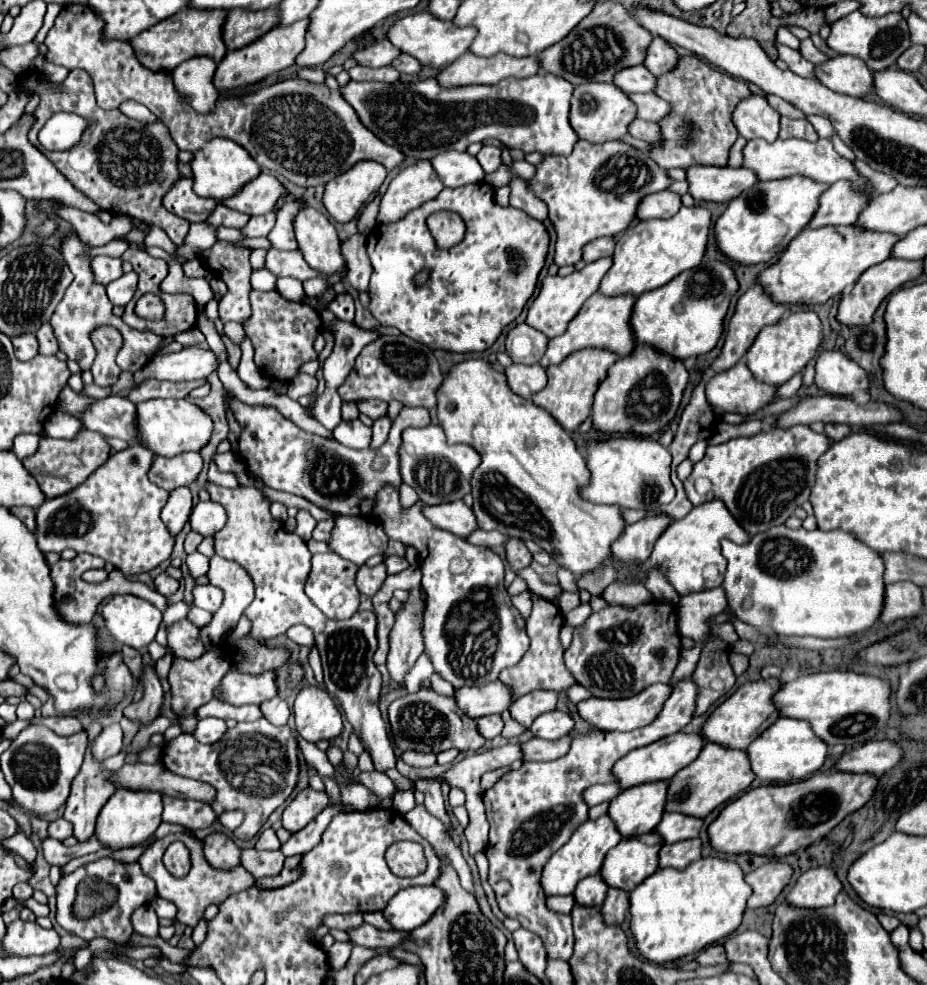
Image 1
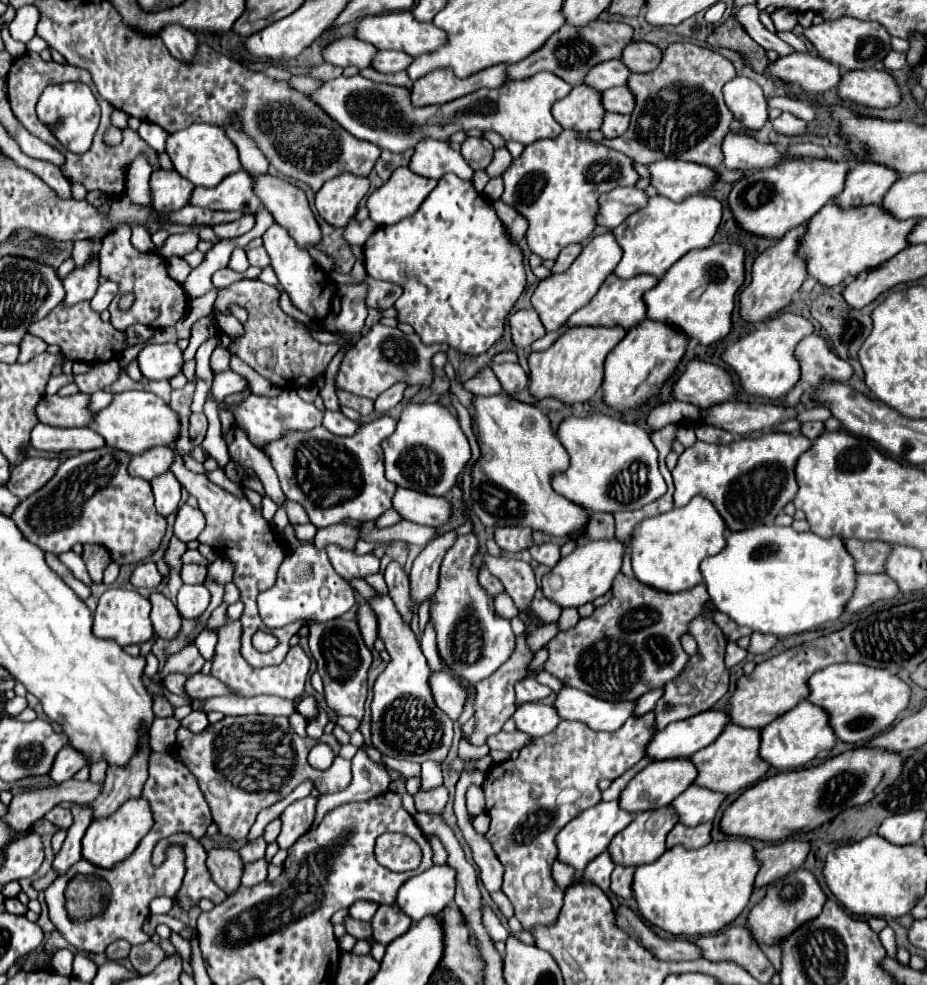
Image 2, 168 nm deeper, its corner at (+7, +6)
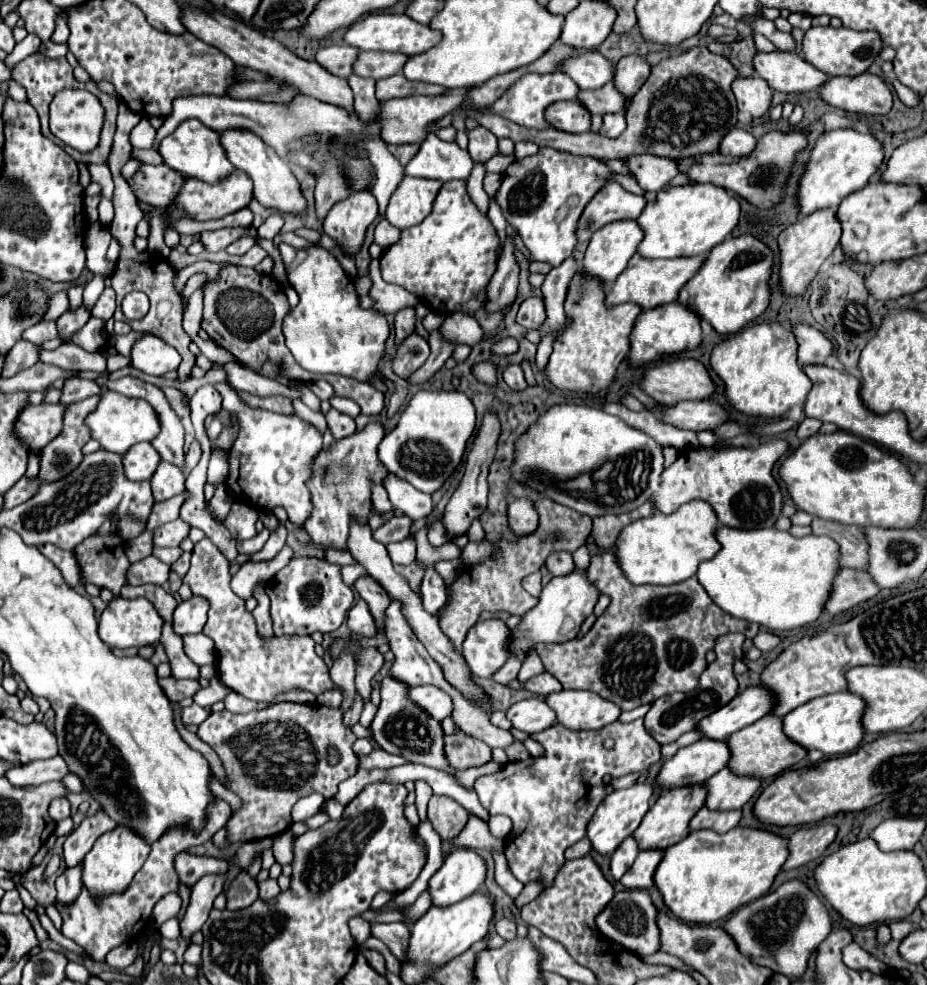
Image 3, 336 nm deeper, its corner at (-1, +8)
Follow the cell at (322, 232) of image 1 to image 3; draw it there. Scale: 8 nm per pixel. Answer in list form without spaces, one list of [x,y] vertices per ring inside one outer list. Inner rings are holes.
[[[239,128],[223,130],[219,136],[221,136],[221,146],[227,154],[227,160],[235,168],[245,170],[247,176],[253,180],[253,198],[259,204],[275,208],[275,210],[291,212],[291,214],[297,214],[297,212],[305,210],[305,198],[299,190],[297,178],[293,176],[287,160],[279,158],[277,152],[271,146],[267,146],[257,134],[247,132],[247,130],[239,130]]]

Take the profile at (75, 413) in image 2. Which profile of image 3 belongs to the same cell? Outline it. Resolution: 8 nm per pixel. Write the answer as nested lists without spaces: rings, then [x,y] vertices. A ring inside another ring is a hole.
[[[63,404],[27,406],[19,412],[13,434],[29,450],[41,450],[45,444],[49,444],[49,440],[57,436],[57,432],[61,432],[63,412]]]

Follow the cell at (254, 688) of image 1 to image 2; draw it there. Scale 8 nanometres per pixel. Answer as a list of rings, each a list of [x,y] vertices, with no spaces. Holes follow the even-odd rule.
[[[201,672],[193,674],[187,678],[185,690],[191,698],[209,698],[209,696],[231,696],[233,690],[229,690],[229,686],[225,686],[221,680],[213,678],[213,676],[205,676]]]

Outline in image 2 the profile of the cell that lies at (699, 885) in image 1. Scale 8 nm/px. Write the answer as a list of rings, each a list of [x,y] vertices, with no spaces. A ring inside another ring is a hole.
[[[741,840],[709,842],[697,850],[671,848],[659,860],[635,870],[633,896],[645,922],[673,936],[715,934],[731,924],[747,906],[759,870],[755,850]]]

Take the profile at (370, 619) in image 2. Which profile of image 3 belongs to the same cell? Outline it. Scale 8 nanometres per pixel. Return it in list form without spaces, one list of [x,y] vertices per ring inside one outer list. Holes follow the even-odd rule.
[[[357,600],[353,604],[353,608],[349,610],[349,616],[347,616],[347,626],[357,636],[375,636],[375,630],[377,630],[375,628],[375,620],[373,620],[365,600]]]

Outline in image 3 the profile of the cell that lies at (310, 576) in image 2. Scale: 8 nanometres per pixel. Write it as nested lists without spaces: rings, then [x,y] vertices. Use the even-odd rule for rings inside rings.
[[[317,556],[293,558],[281,572],[277,572],[269,580],[265,592],[271,598],[275,636],[305,636],[313,632],[333,632],[343,624],[355,600],[353,590],[341,580],[339,566],[329,564],[325,558]]]

